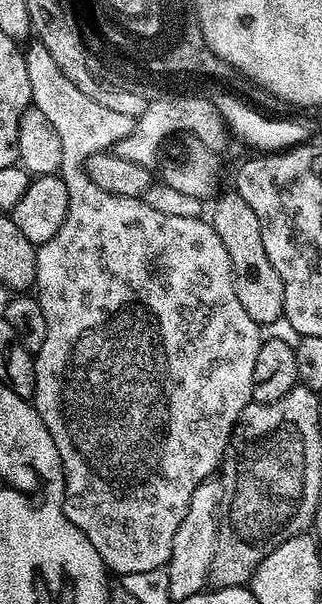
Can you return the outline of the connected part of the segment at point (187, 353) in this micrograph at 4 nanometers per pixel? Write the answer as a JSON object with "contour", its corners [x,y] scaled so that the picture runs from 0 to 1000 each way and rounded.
{"contour":[[[118,66],[75,84],[81,116],[90,124],[99,174],[118,179],[146,200],[158,204],[183,235],[189,235],[189,262],[183,290],[202,301],[202,315],[214,315],[214,348],[202,354],[202,368],[189,381],[152,394],[152,401],[115,411],[115,460],[106,488],[127,513],[140,513],[140,533],[152,540],[152,553],[140,553],[140,573],[106,584],[109,591],[109,652],[102,667],[127,699],[152,712],[165,732],[177,738],[177,752],[196,767],[196,790],[208,806],[202,839],[214,864],[239,871],[289,897],[301,917],[314,917],[320,932],[348,949],[370,947],[373,955],[429,947],[460,947],[509,939],[537,911],[537,889],[550,886],[550,871],[575,858],[587,834],[599,831],[599,815],[640,795],[658,793],[683,780],[693,757],[705,752],[705,738],[717,732],[717,719],[742,700],[770,669],[783,667],[786,599],[798,599],[798,579],[811,568],[807,538],[761,520],[748,500],[730,485],[730,455],[711,434],[711,419],[699,416],[699,401],[661,381],[640,363],[547,361],[525,354],[500,354],[463,341],[444,328],[388,328],[363,321],[320,318],[301,301],[276,295],[267,270],[289,255],[348,247],[363,235],[407,222],[422,197],[360,182],[329,179],[270,156],[252,152],[245,142],[180,114],[149,79]]]}

